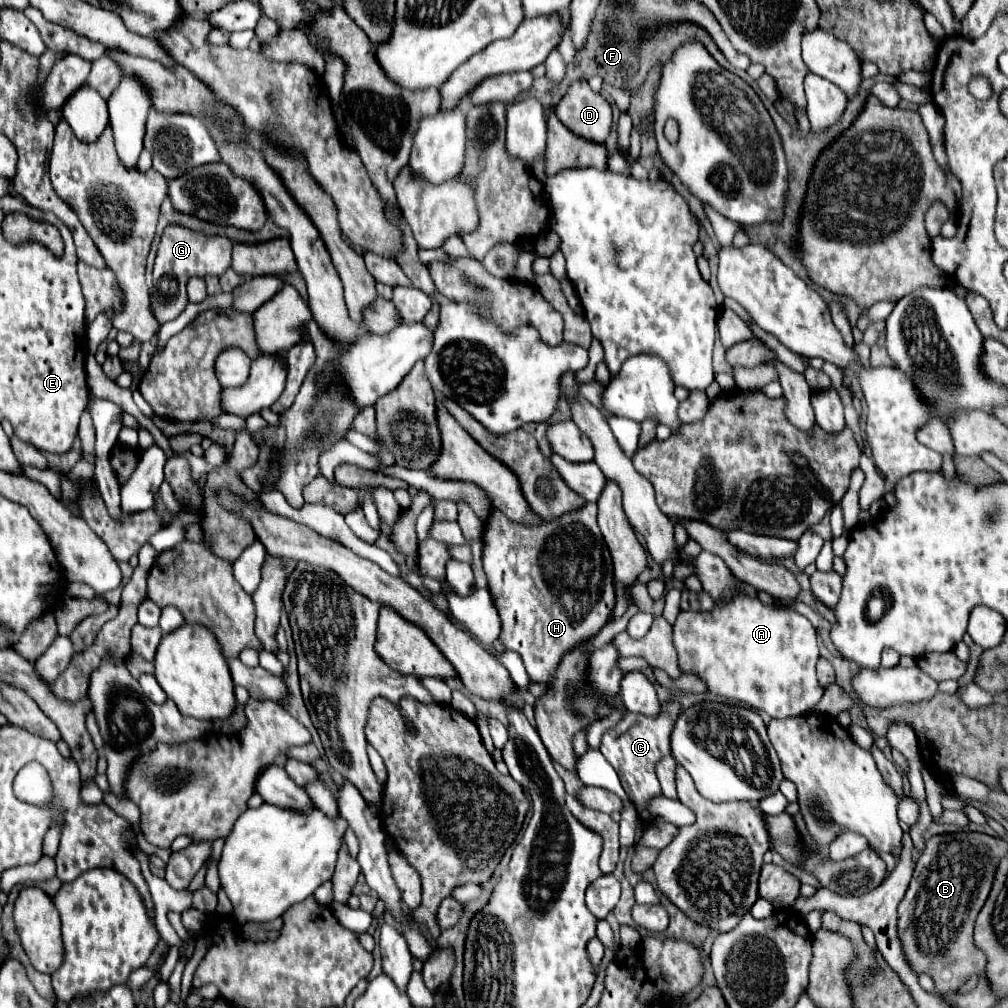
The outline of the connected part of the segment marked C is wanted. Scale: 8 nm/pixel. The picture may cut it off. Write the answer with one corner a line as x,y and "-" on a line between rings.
671,699
667,703
661,703
661,711
655,717
627,711
625,717
633,717
633,719
623,719
617,727
603,733
601,737
601,753
617,771
623,789
637,805
643,805
651,797
661,795
661,787
655,775
655,765
665,755
669,755
669,735
671,735
673,721
679,715
679,709
681,709
681,703
677,699

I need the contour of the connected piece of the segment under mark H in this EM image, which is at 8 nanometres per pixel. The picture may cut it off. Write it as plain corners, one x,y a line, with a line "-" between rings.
587,501
577,509
577,515
565,513
559,519
541,519
535,525
511,523
507,515
493,509
483,531
483,569
501,617
499,641
521,655
531,681
553,681
563,655
593,639
613,615
615,577
611,573
611,553
597,527
597,503

